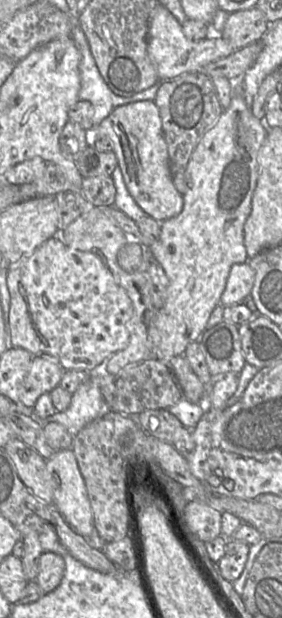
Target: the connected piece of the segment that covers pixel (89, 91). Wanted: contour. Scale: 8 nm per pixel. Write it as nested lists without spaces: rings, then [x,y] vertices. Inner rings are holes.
[[[75,23],[70,36],[80,53],[79,100],[89,101],[94,108],[93,123],[98,126],[117,107],[139,101],[153,101],[160,87],[160,82],[131,97],[122,97],[114,94],[103,80],[88,40],[78,23]]]

